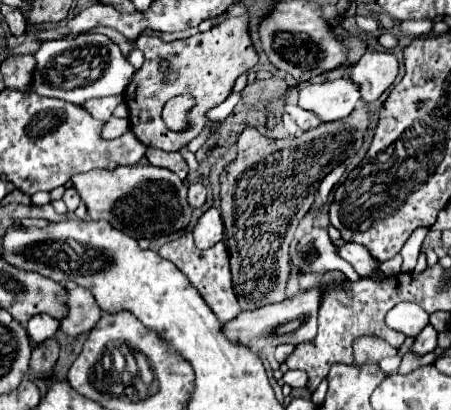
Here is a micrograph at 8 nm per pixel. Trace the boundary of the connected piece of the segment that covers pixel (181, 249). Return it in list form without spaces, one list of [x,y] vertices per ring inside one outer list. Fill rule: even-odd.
[[[185,233],[183,237],[163,245],[159,249],[159,255],[171,263],[177,265],[177,269],[189,277],[191,285],[201,293],[201,297],[205,299],[205,303],[211,307],[211,311],[217,315],[217,319],[221,323],[225,321],[231,321],[233,317],[237,317],[241,313],[241,307],[239,307],[239,301],[233,293],[233,285],[231,285],[231,271],[229,271],[229,255],[225,251],[225,245],[223,243],[217,243],[213,245],[211,249],[207,251],[201,251],[195,247],[193,243],[193,237],[191,233]]]

